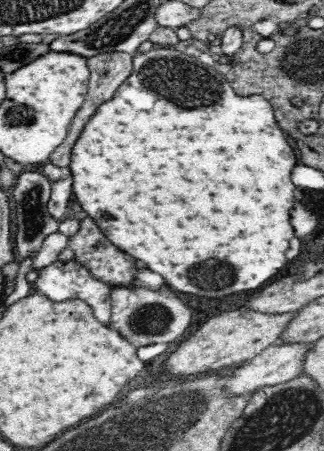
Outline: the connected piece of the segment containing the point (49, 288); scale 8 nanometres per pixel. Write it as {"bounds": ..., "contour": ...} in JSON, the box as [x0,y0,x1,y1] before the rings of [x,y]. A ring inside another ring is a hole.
{"bounds":[32,259,111,324],"contour":[[[58,259],[57,262],[53,262],[49,266],[45,265],[35,271],[37,278],[32,285],[39,295],[46,296],[55,302],[71,298],[84,300],[93,309],[99,322],[109,324],[111,320],[111,286],[102,280],[97,280],[88,268],[79,264],[75,259],[67,261]]]}

